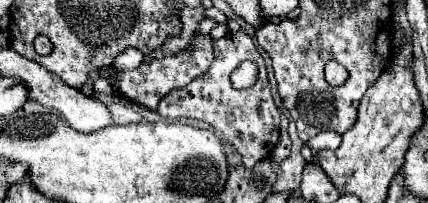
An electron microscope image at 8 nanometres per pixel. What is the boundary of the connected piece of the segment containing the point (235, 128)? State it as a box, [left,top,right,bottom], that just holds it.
[158,30,280,168]

